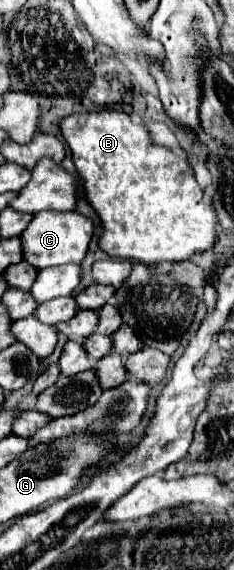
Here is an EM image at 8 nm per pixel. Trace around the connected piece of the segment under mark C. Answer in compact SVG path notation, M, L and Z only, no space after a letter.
M38 212L30 220L28 228L20 234L22 256L34 268L62 266L62 264L80 264L86 256L90 238L92 238L92 220L78 212Z

